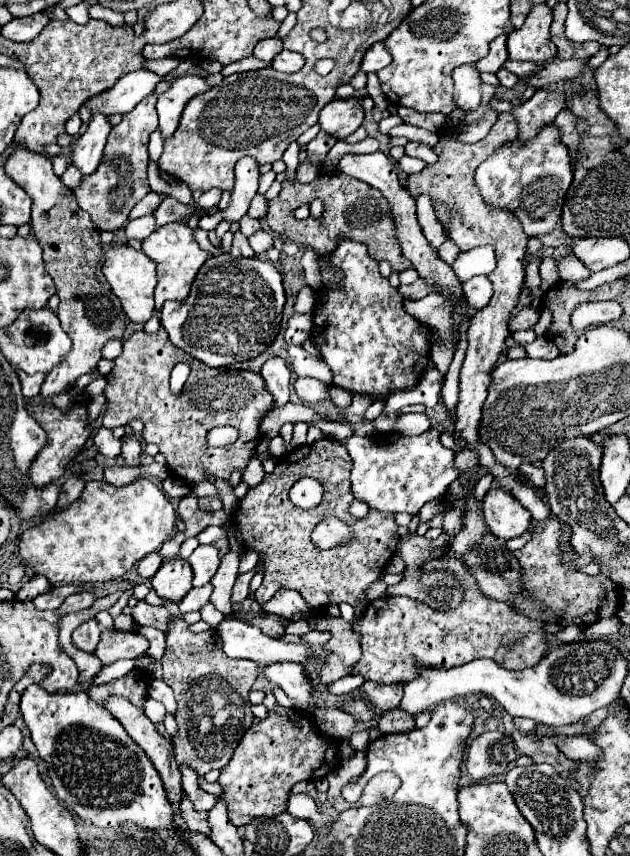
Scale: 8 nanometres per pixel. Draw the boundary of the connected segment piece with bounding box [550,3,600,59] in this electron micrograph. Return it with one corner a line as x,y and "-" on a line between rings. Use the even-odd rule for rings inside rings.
556,3
554,7
554,21
552,21
552,43
558,47
558,59
590,59
600,45
596,41
590,43
572,43
564,37
564,19
566,19
566,3

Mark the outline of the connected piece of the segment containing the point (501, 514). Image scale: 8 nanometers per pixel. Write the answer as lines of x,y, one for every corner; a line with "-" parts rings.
492,487
486,493
482,501
482,513
490,531
504,541
522,535
532,523
530,511
524,509
520,501
502,487

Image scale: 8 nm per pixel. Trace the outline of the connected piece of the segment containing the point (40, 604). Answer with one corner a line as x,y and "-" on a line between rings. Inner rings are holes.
68,585
66,587
54,587
48,593
38,595
34,599
34,605
36,605
36,609
58,609
68,595
78,593
78,591
82,591
82,587
76,587
76,585
70,585
70,587

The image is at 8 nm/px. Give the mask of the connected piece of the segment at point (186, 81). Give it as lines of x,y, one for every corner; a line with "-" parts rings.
182,75
182,77
174,79
172,87
166,93
162,93
156,103
162,139
170,139
174,135
186,103
192,97
196,97
208,89
210,89
210,85
200,75

